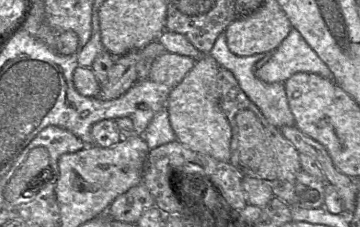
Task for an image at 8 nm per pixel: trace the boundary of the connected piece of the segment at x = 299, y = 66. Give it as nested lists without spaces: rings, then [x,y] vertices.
[[[292,27],[288,36],[273,51],[270,60],[256,69],[255,76],[266,83],[284,83],[299,72],[314,73],[333,80],[328,66]]]

